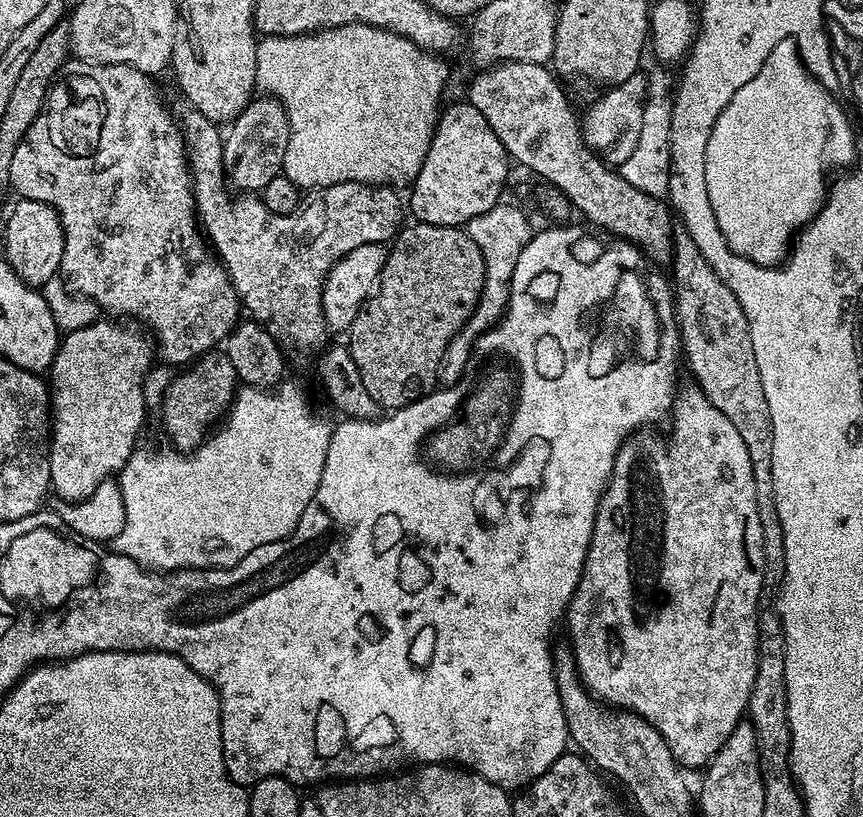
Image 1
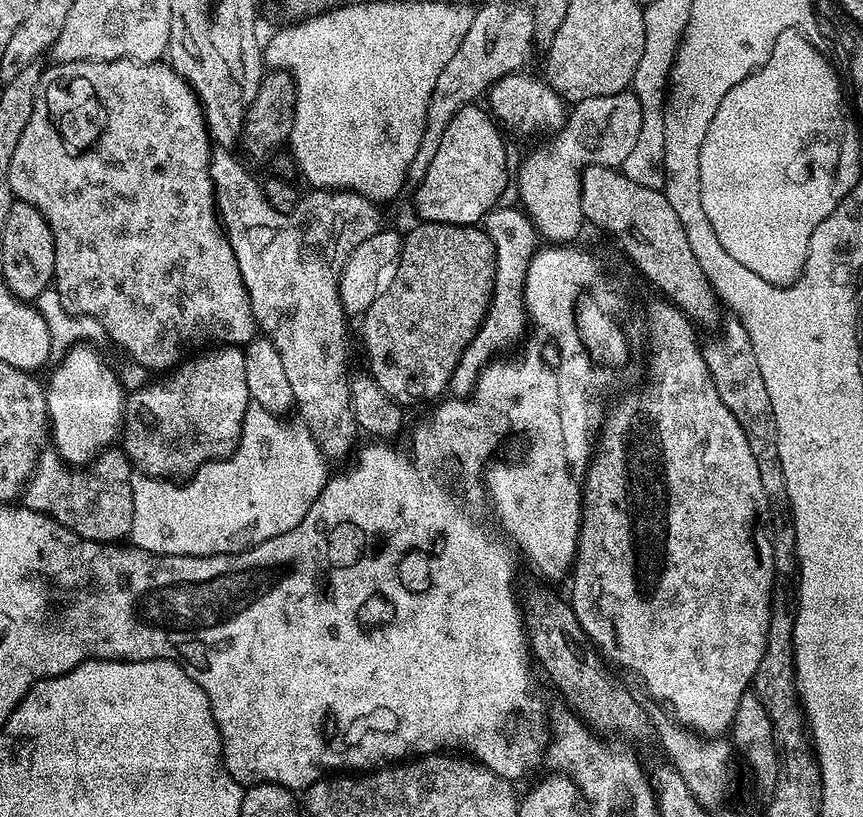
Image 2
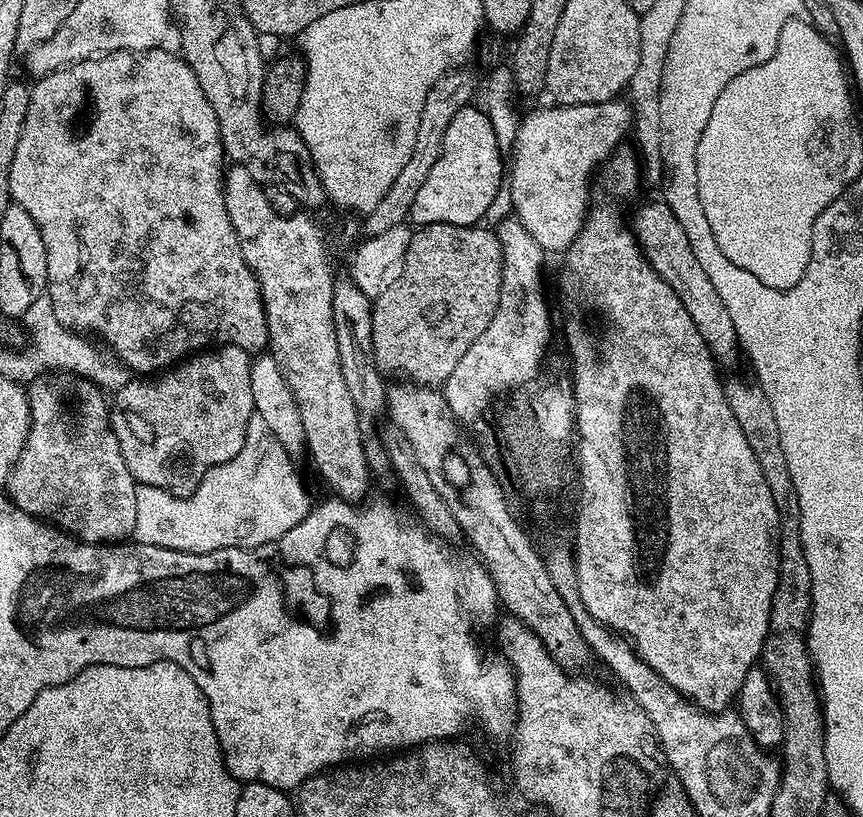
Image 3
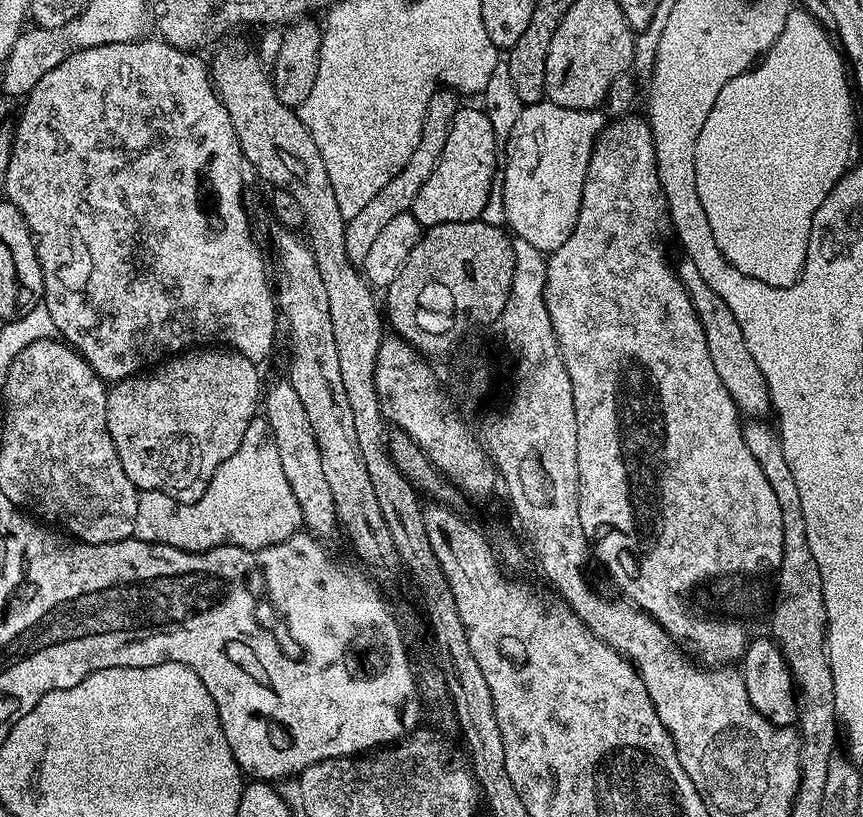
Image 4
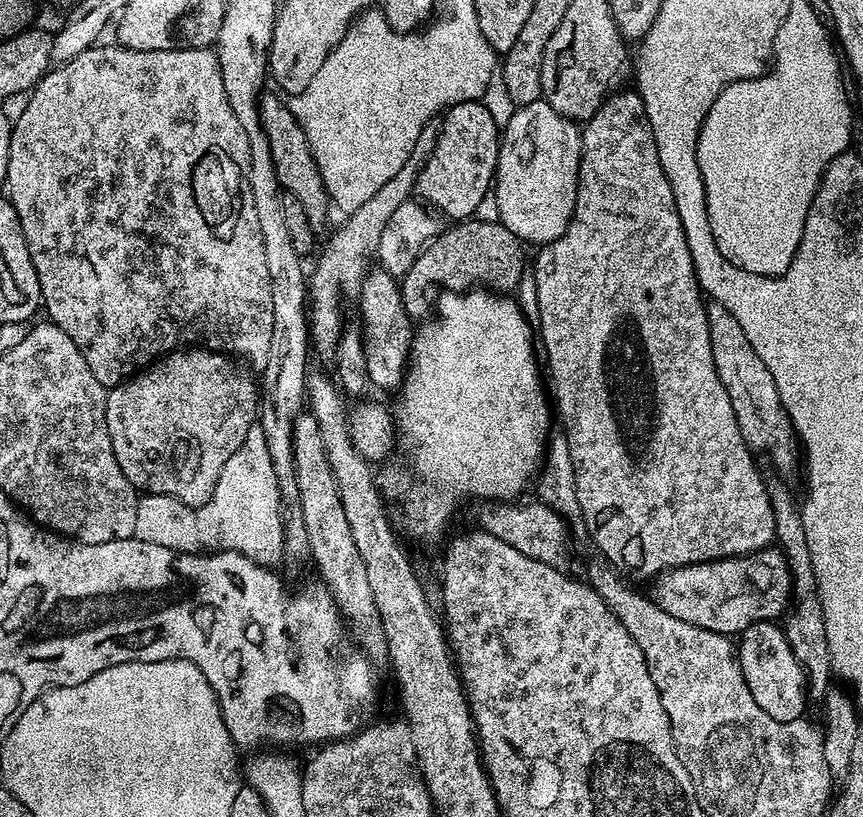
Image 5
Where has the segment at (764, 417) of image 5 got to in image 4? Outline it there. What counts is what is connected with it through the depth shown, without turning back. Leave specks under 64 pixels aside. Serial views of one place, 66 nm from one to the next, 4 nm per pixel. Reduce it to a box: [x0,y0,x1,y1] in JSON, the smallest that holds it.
[675,258,769,418]

